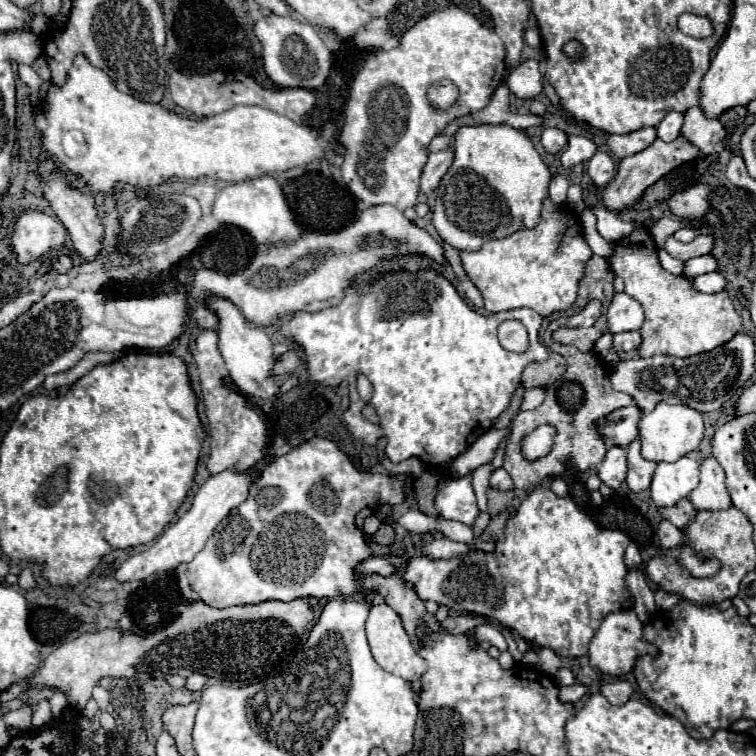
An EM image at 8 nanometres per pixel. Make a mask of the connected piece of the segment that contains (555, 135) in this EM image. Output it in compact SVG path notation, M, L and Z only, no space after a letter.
M544 129L540 143L546 149L546 153L554 155L554 153L564 149L564 145L568 143L568 137L566 137L566 133L562 129Z

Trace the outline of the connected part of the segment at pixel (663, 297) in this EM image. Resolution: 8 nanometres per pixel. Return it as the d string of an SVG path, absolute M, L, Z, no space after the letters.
M638 227L620 243L614 243L614 255L610 257L610 265L616 275L620 275L626 283L626 293L644 309L646 321L640 327L642 343L638 347L640 357L652 355L672 355L672 357L692 357L722 343L728 343L740 329L742 319L734 309L734 303L726 291L706 295L692 289L692 281L684 275L672 275L662 269L656 245L650 239L646 227Z

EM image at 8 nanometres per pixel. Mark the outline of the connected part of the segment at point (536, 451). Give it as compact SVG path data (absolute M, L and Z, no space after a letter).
M540 425L540 427L536 427L520 443L522 457L526 461L534 461L534 459L546 457L550 453L552 445L554 445L554 435L556 435L556 427L554 425Z

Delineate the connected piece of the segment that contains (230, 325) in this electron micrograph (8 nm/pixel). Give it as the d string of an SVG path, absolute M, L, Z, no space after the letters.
M208 295L206 307L210 307L210 311L214 311L214 315L218 317L218 327L216 327L218 349L226 361L226 367L230 371L232 381L244 393L252 393L252 395L262 397L266 401L274 401L278 385L276 385L276 377L272 375L272 365L276 359L272 357L272 343L270 343L268 335L264 333L264 329L248 323L244 319L242 311L234 303L230 303L228 299Z

